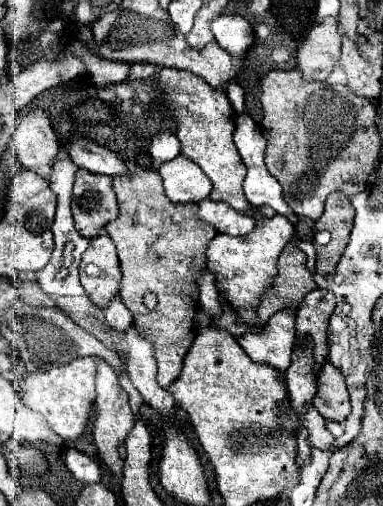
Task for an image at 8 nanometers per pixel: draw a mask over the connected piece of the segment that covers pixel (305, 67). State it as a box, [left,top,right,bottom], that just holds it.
[297,18,341,80]

